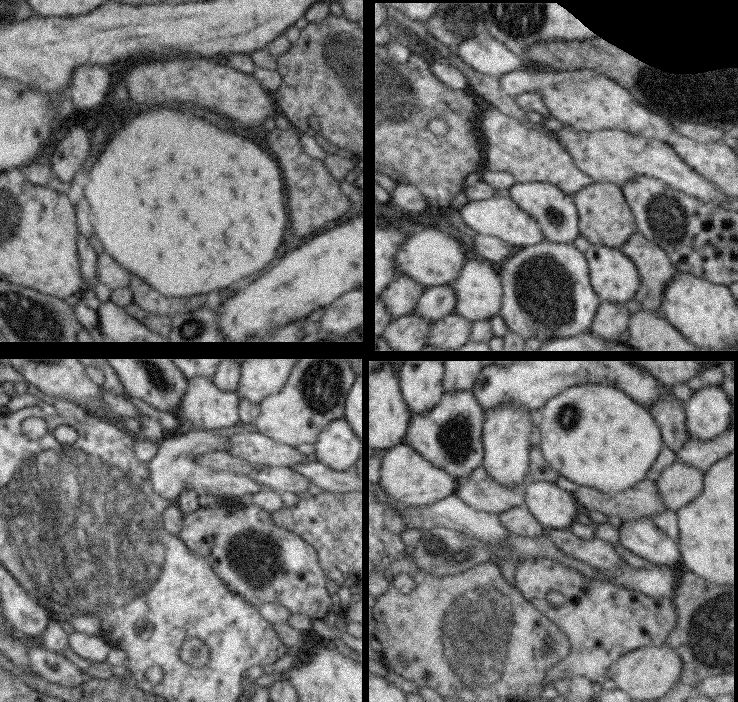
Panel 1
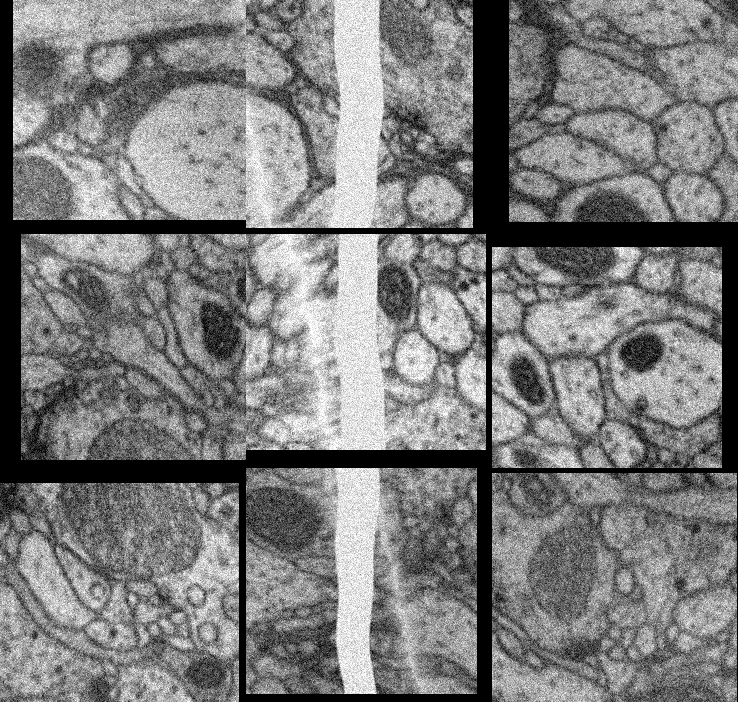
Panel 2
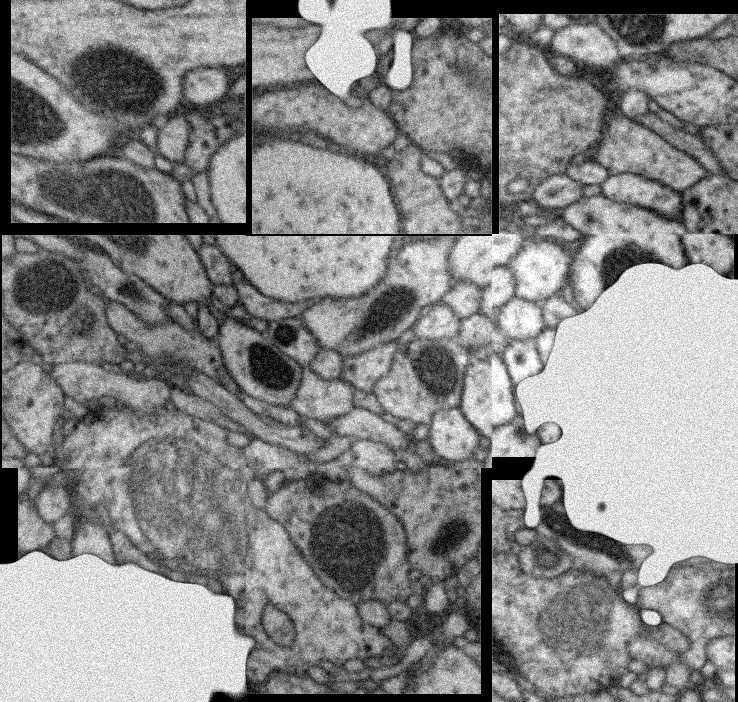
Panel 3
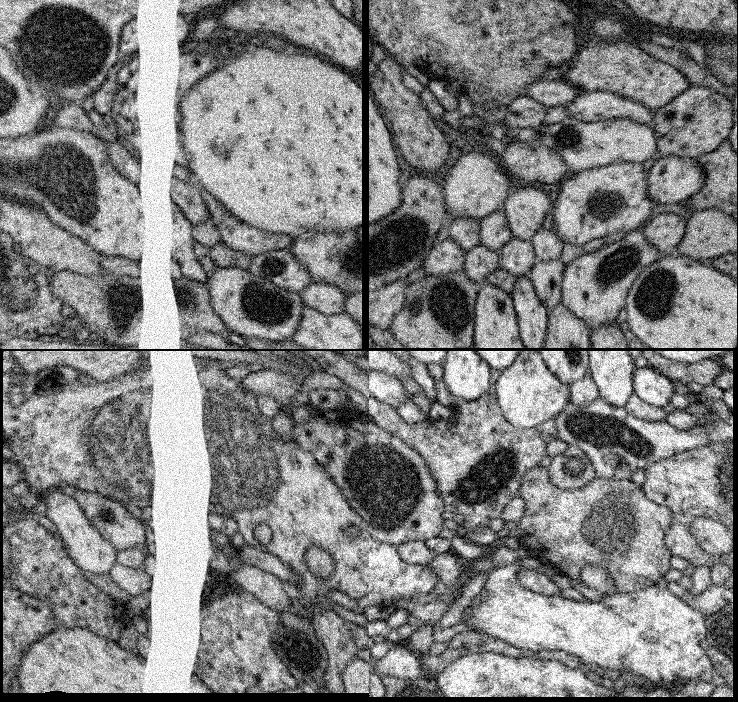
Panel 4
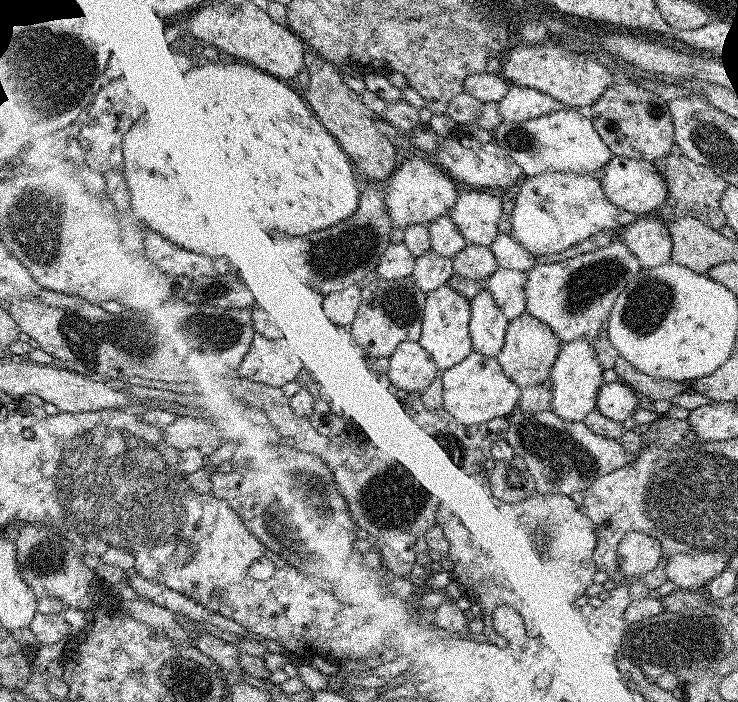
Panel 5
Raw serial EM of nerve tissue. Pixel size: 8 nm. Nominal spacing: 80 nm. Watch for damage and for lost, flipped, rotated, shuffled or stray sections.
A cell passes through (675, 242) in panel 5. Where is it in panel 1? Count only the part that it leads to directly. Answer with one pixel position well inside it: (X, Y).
(654, 338)

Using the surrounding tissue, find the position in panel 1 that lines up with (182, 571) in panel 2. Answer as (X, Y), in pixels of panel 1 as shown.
(135, 603)

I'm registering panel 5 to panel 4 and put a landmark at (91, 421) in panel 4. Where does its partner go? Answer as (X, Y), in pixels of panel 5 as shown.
(54, 447)

